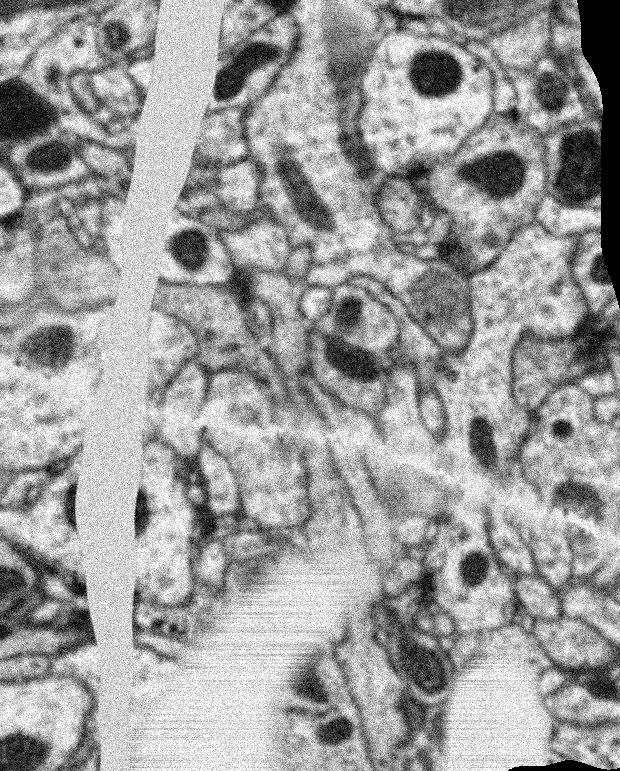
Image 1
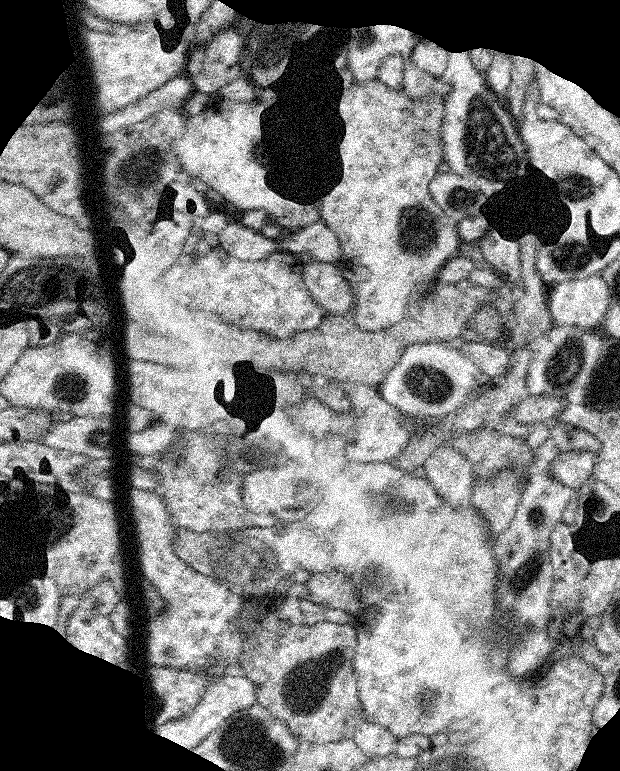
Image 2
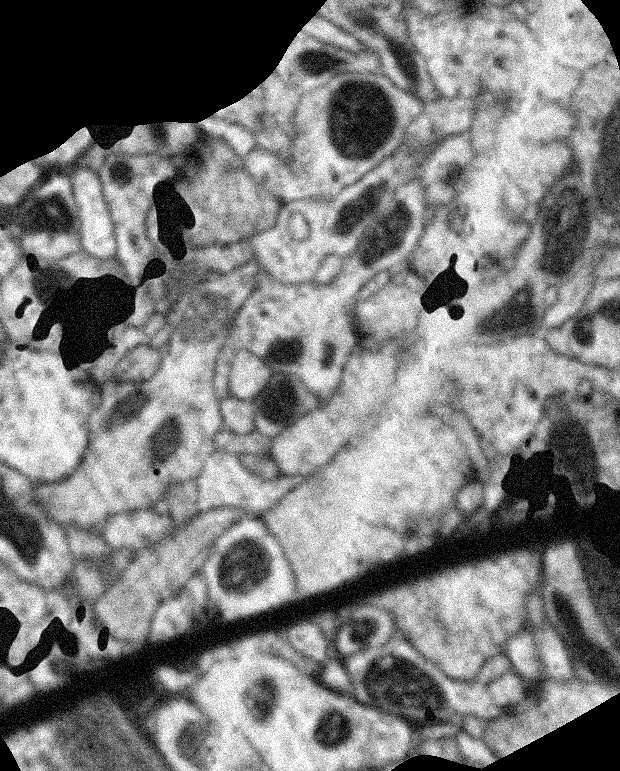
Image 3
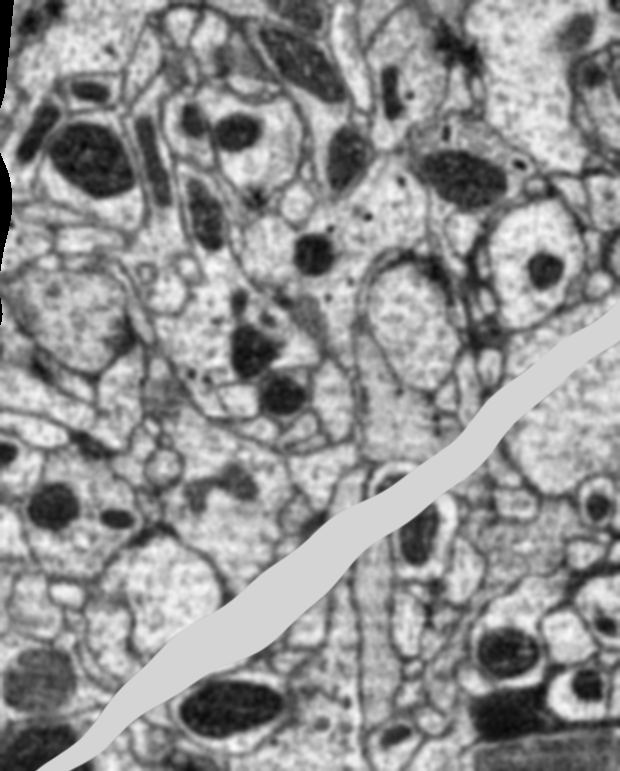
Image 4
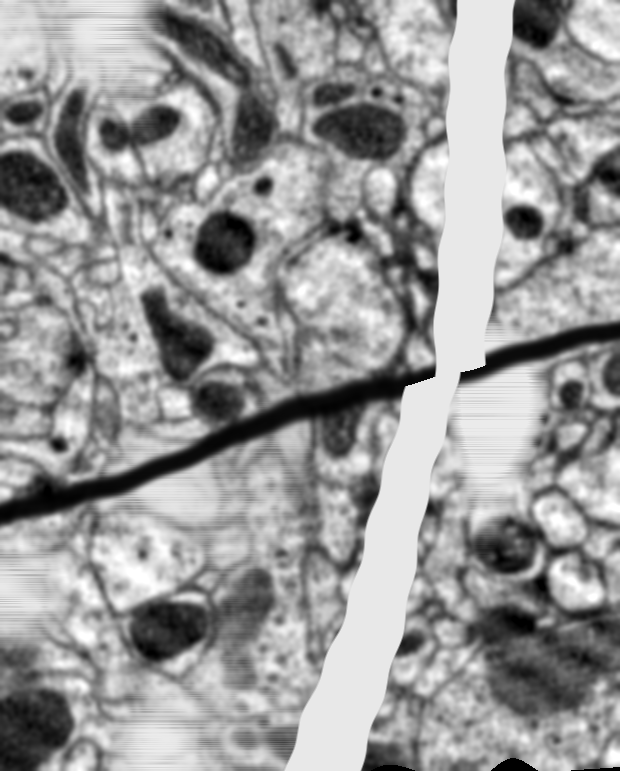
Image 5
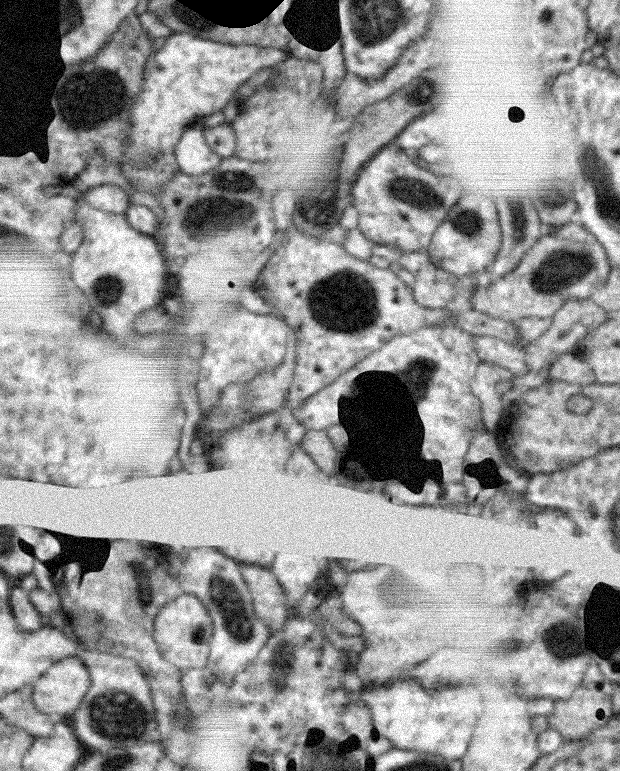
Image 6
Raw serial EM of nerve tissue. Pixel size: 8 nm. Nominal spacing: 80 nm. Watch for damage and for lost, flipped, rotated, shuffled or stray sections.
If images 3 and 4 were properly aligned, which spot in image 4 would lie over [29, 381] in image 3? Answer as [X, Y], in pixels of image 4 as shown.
[124, 581]

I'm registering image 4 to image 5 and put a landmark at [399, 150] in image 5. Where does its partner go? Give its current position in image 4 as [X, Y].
[487, 200]

